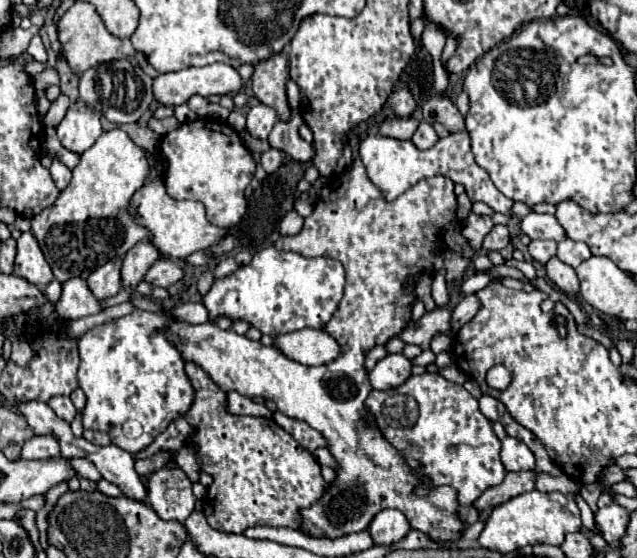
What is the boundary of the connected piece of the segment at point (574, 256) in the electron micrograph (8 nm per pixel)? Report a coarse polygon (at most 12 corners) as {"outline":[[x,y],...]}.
{"outline":[[565,238],[557,244],[557,258],[577,268],[593,254],[585,242]]}

